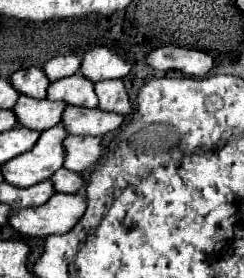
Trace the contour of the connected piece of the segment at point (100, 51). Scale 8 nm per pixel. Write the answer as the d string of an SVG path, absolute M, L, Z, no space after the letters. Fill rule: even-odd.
M98 46L84 54L80 74L90 82L100 82L100 80L124 78L130 72L130 68L132 64L126 58L118 56L114 50L106 46Z

